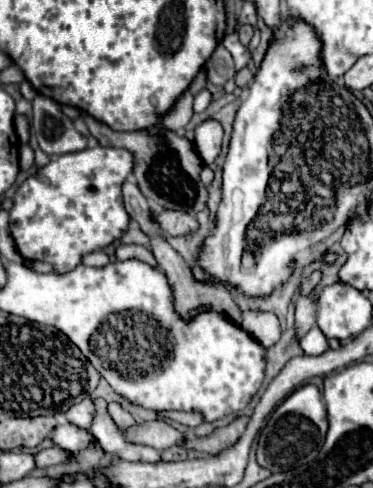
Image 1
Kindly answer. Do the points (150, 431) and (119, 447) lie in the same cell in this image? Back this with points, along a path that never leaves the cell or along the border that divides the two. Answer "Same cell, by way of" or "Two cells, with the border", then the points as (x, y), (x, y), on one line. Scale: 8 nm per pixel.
Two cells, with the border (123, 431), (123, 435), (126, 439), (126, 442), (149, 446), (159, 451)

